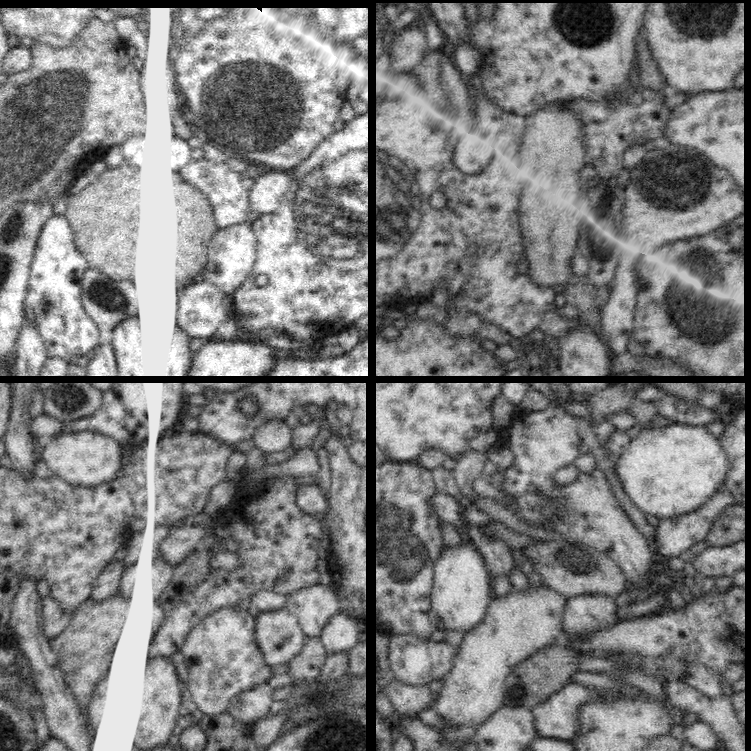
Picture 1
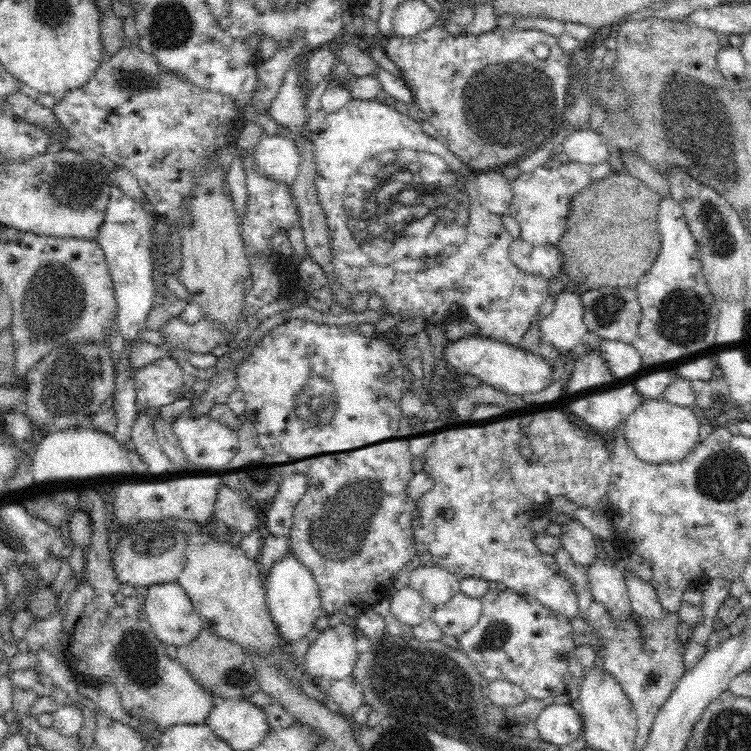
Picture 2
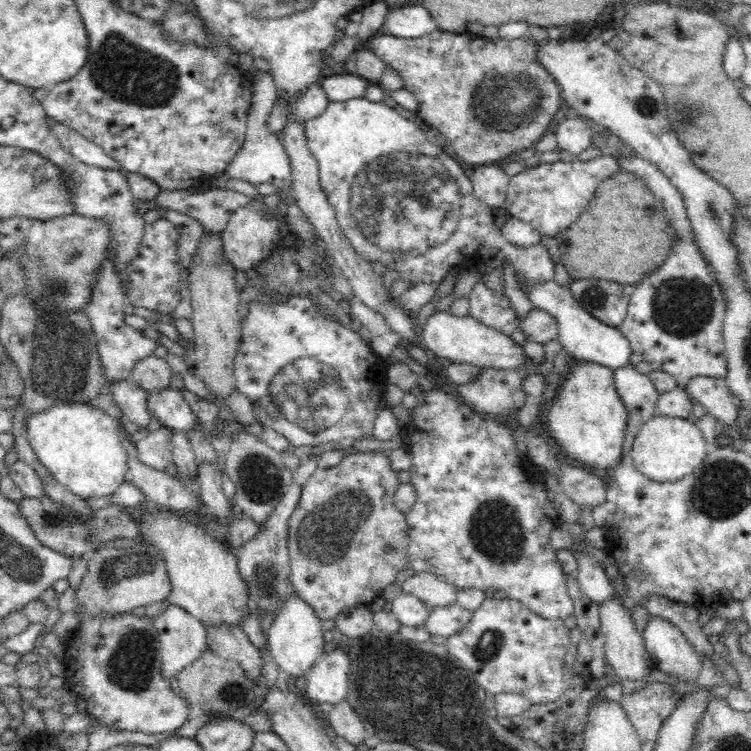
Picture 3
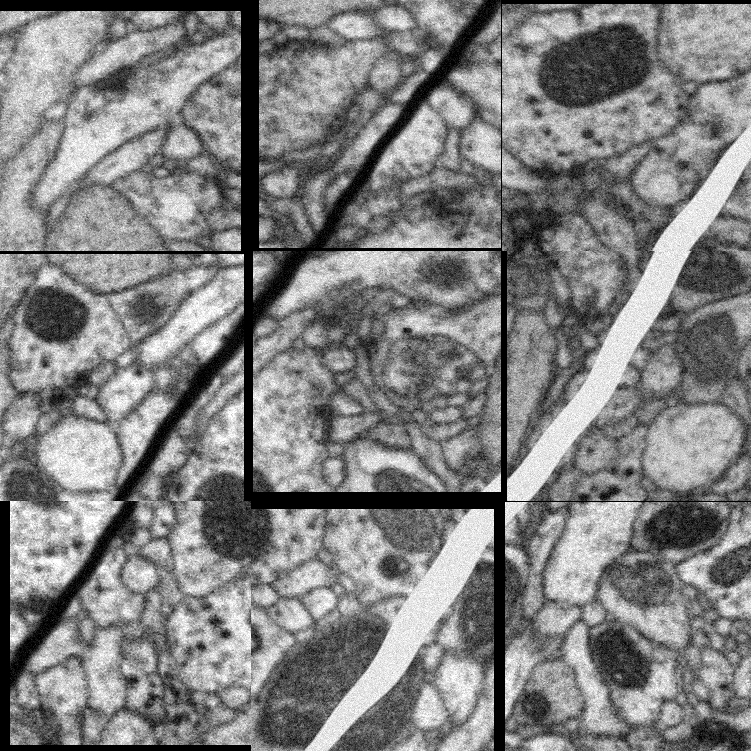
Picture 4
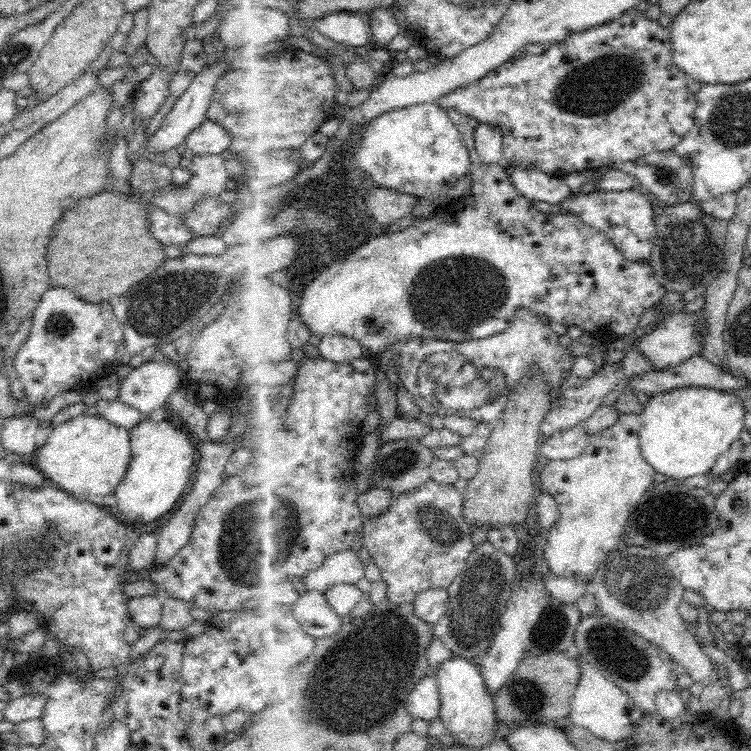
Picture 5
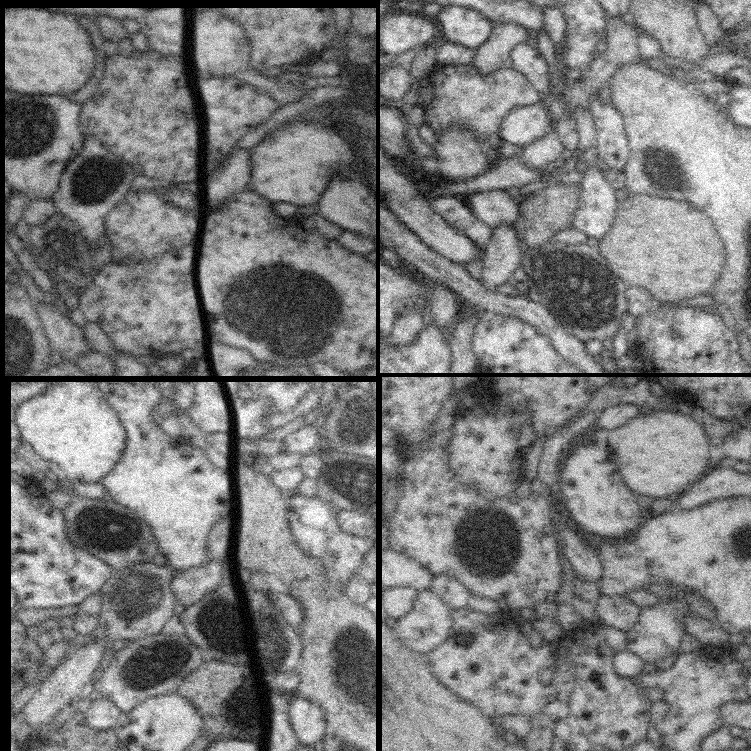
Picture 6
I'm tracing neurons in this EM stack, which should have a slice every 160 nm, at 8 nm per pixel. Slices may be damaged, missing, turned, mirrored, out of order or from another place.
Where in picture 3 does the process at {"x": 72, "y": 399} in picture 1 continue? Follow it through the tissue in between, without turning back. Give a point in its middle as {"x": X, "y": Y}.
{"x": 739, "y": 524}

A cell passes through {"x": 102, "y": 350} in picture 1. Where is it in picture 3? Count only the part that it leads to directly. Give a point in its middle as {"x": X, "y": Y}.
{"x": 585, "y": 338}

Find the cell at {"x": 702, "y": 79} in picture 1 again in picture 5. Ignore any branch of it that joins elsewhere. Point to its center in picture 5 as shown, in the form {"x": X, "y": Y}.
{"x": 728, "y": 37}

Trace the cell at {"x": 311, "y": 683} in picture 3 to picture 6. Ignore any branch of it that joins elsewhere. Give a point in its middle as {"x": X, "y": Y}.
{"x": 307, "y": 718}

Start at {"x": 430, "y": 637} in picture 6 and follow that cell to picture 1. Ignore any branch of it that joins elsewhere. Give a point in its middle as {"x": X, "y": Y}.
{"x": 278, "y": 635}

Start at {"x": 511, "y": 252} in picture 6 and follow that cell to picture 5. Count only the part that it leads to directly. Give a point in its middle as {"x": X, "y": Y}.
{"x": 273, "y": 310}

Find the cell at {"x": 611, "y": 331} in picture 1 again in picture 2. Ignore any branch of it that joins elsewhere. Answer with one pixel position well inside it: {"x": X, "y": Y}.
{"x": 124, "y": 236}

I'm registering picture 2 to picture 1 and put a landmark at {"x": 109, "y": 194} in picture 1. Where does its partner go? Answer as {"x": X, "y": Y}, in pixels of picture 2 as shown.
{"x": 623, "y": 195}

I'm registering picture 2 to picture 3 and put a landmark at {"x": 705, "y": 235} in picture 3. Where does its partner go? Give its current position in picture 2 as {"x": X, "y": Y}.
{"x": 707, "y": 246}

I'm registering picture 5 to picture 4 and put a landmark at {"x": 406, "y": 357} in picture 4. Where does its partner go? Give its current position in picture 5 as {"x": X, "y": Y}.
{"x": 424, "y": 375}

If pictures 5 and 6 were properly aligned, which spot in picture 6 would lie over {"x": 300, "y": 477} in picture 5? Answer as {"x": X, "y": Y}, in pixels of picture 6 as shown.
{"x": 445, "y": 484}

